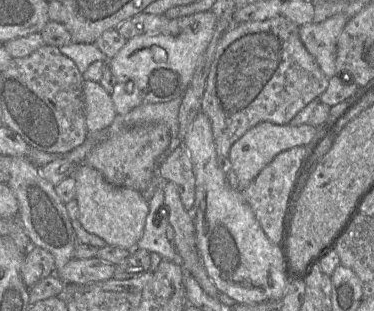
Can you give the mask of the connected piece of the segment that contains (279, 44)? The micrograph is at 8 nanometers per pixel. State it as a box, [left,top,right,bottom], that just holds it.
[201,16,329,163]

